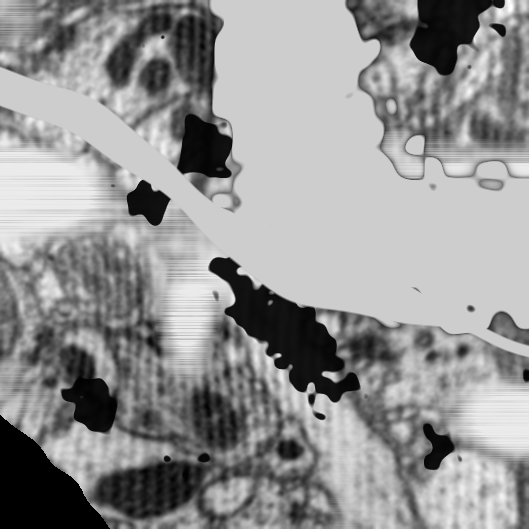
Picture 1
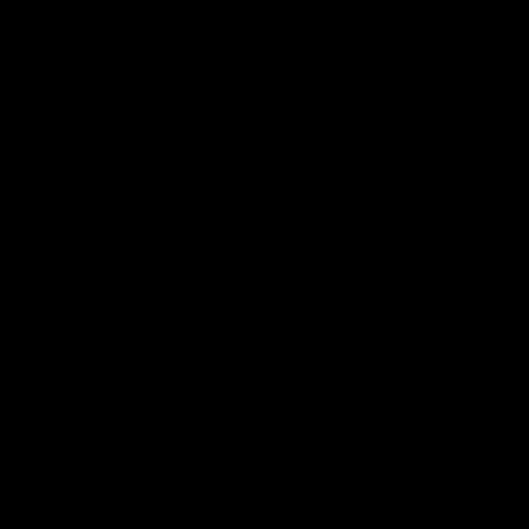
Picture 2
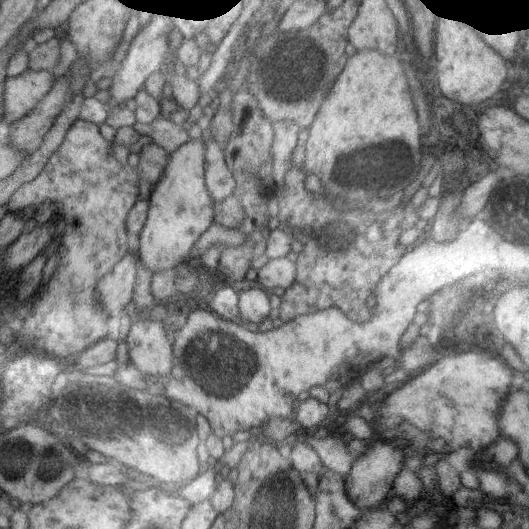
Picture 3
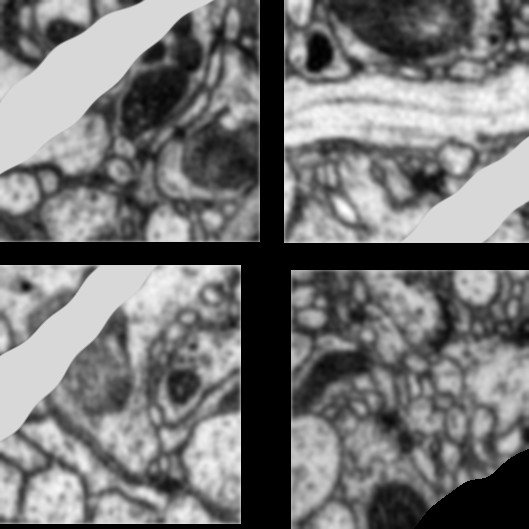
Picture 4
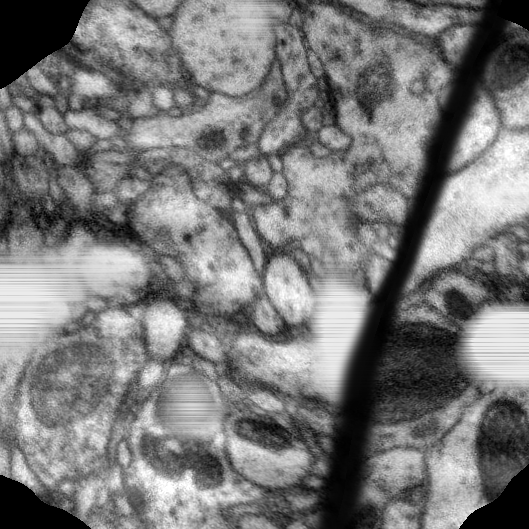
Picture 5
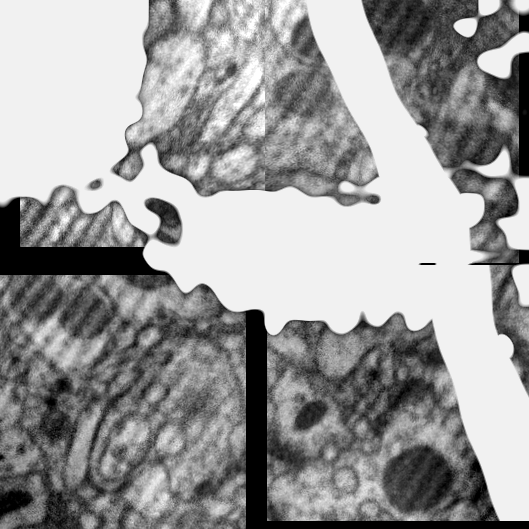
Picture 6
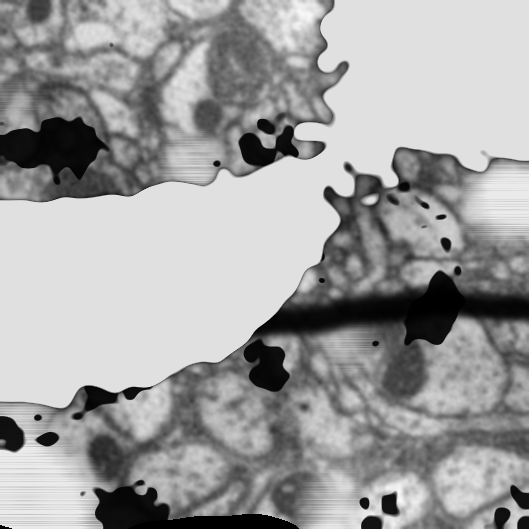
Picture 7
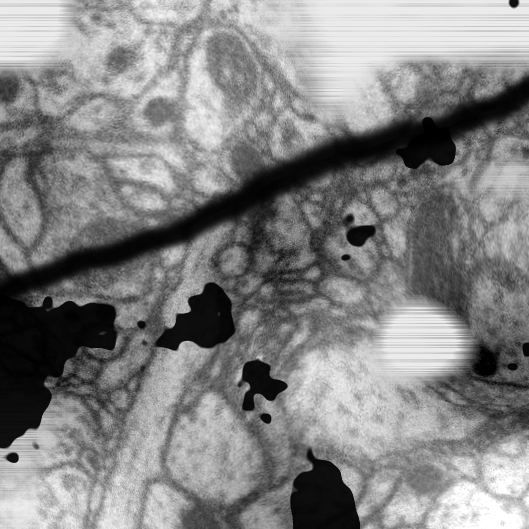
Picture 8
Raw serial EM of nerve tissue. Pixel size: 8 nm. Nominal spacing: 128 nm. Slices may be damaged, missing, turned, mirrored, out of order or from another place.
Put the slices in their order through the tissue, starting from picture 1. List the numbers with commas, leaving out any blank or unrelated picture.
1, 4, 5, 8, 7, 3, 6

